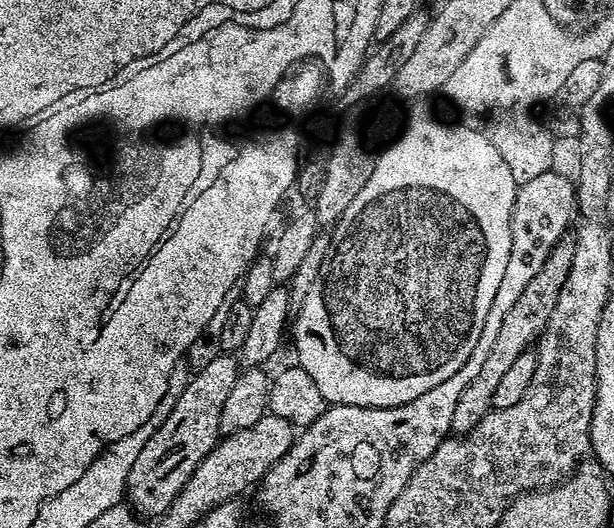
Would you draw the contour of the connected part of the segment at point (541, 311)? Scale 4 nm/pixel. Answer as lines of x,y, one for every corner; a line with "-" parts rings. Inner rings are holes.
561,241
555,244
548,253
542,268
532,281
524,288
524,293
512,305
509,313
504,313
504,321
496,332
496,341
484,360
484,365
468,385
464,385
464,393
460,393
460,401
456,401
456,410
452,413
451,432
455,436
467,435
468,432
479,423
481,419
492,409
492,393
509,366
516,361
520,353
529,350
531,345
541,336
542,330
548,325
548,317
552,313
552,305
556,305
556,297
560,295
560,289
564,285
564,277
568,277
568,269
572,269
573,242

